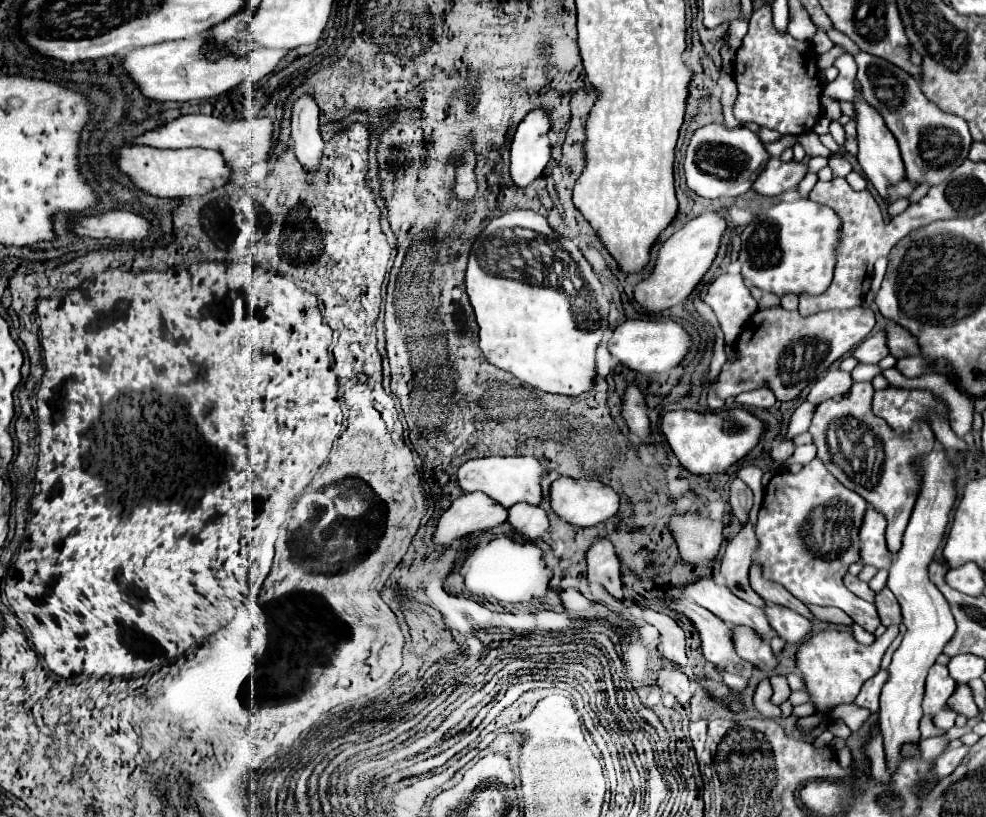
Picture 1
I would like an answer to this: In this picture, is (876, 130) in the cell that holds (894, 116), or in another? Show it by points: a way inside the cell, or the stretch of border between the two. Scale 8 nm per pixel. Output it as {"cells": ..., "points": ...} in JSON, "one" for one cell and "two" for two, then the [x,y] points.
{"cells":"two","points":[[860,88],[867,102],[871,103],[871,106],[874,106],[875,110],[884,118],[887,128],[893,133],[898,142],[904,162],[904,179]]}

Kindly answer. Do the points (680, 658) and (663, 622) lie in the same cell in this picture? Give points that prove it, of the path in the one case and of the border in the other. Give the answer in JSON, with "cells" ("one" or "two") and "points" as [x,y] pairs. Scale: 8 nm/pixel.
{"cells":"one","points":[[668,641]]}

